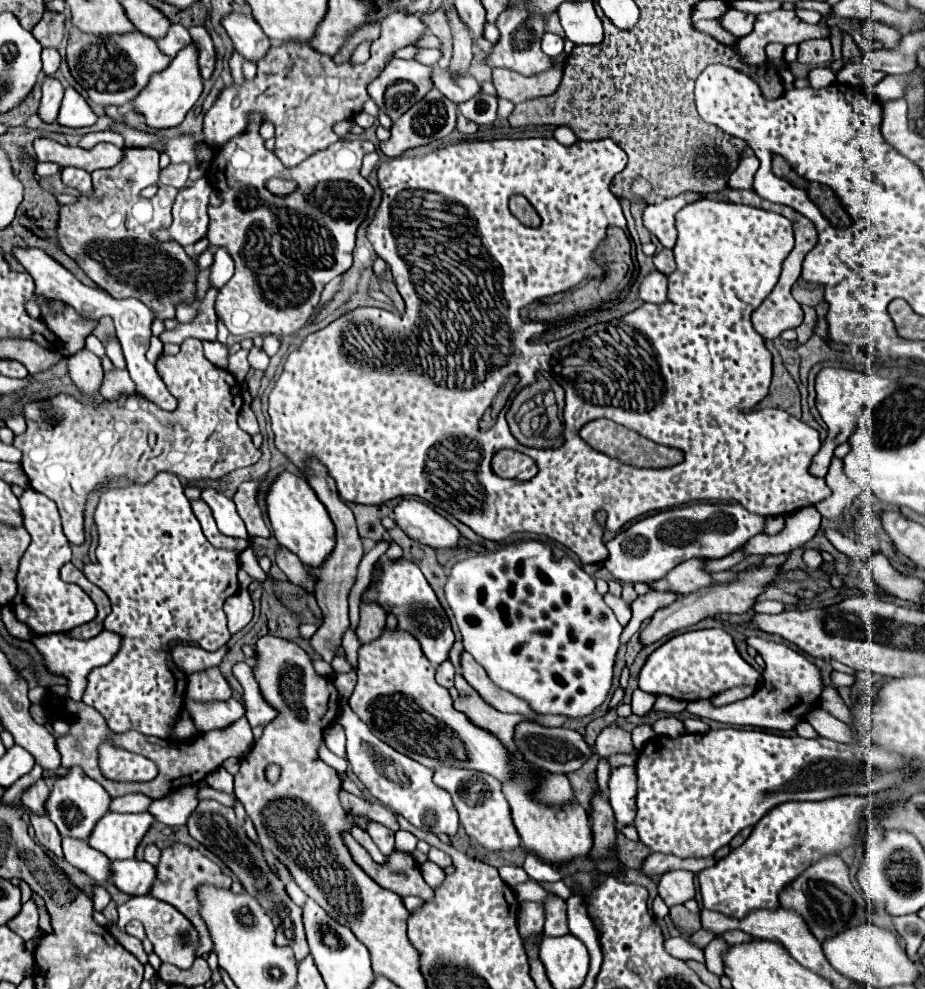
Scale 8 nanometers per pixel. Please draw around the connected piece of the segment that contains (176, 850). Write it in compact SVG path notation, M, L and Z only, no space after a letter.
M176 842L176 844L172 844L172 846L168 846L168 848L162 850L160 864L156 866L156 880L154 880L152 888L150 888L150 894L152 894L154 898L162 900L162 902L172 904L180 914L184 914L184 916L192 922L192 926L196 928L196 932L198 932L198 936L200 936L200 948L196 950L196 956L198 956L198 958L204 956L204 954L208 954L208 952L212 950L210 934L208 934L208 930L206 930L206 926L204 926L204 922L202 922L202 918L200 918L200 914L198 914L200 902L198 902L198 898L196 898L196 888L198 888L200 884L216 884L216 886L220 886L220 888L230 888L232 878L226 876L226 874L222 872L222 868L220 868L218 864L214 864L210 858L202 856L198 850L194 850L194 848L186 846L186 844Z

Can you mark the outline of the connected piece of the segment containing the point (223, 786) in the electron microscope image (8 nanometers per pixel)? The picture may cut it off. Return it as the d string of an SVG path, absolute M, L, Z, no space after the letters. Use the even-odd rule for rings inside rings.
M216 768L212 774L208 774L204 782L215 790L234 795L234 790L232 790L234 778L232 778L224 768ZM214 784L216 784L216 786L214 786Z

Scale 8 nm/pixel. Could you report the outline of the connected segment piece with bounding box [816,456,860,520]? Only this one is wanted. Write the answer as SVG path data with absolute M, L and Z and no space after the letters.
M832 456L832 464L828 470L828 486L832 488L832 496L828 496L828 500L822 500L816 508L822 516L832 518L832 520L842 520L848 512L848 508L852 506L854 498L860 494L860 488L854 486L842 470L842 460Z

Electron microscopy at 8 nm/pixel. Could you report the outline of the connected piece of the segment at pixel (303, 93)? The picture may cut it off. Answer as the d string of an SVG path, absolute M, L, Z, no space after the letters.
M400 10L400 12L394 12L394 14L386 16L382 20L382 34L380 34L378 40L372 42L372 54L364 64L352 64L350 60L344 62L344 64L336 64L330 56L318 54L308 44L276 44L276 46L272 46L268 50L268 54L264 56L264 60L258 60L258 74L256 74L254 80L244 80L242 84L230 84L230 86L222 88L214 106L204 114L204 126L202 126L204 142L208 146L212 144L210 148L214 148L214 144L222 146L232 136L242 134L244 128L248 126L248 112L258 110L258 112L264 114L264 120L268 120L276 126L274 154L280 158L280 162L286 168L298 166L300 162L310 158L314 152L326 150L330 144L336 142L332 126L340 120L354 118L356 116L354 112L362 110L362 104L370 98L368 92L366 92L366 86L384 70L386 58L392 52L396 52L398 48L414 44L422 36L424 30L426 30L426 26L416 14L404 14L404 10Z

